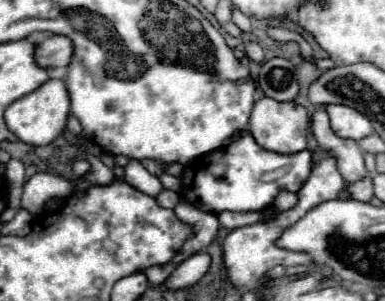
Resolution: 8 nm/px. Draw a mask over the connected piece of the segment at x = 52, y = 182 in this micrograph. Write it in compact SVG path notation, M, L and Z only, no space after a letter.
M35 173L23 185L21 207L32 214L38 214L43 209L45 201L49 201L53 197L67 199L77 189L79 181L83 181L83 177L75 179L75 181L67 181L53 173Z

